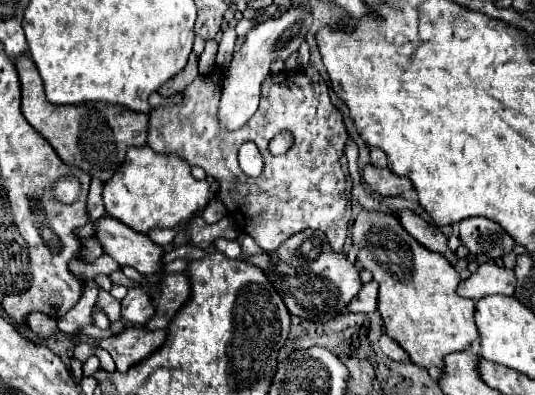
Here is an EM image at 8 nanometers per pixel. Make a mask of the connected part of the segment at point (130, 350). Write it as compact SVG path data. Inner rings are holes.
M130 328L118 336L98 342L98 346L112 354L118 372L126 372L130 366L142 362L144 358L148 358L148 354L156 352L158 346L164 344L166 336L166 330L152 332L142 328Z

